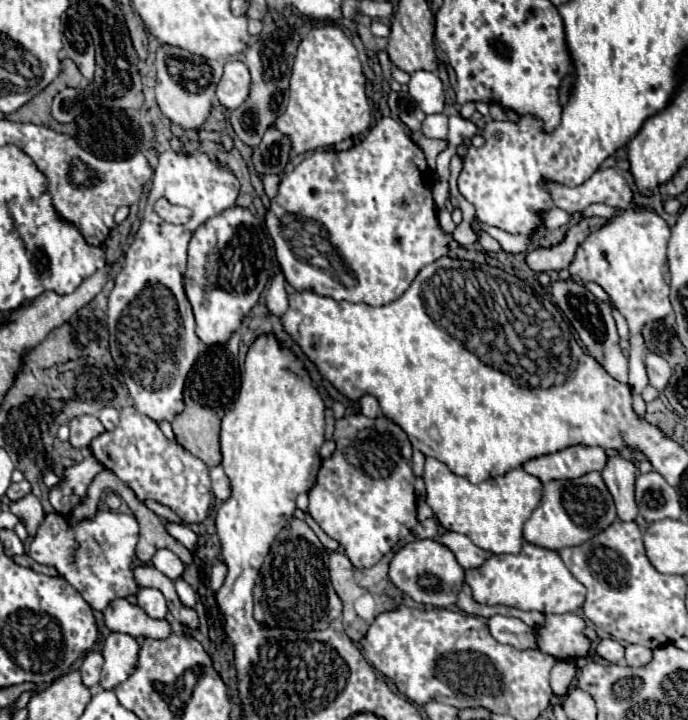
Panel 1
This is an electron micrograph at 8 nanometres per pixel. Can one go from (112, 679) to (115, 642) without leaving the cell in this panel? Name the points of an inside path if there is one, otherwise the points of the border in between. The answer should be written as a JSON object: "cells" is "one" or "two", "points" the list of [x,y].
{"cells":"one","points":[[114,660]]}

